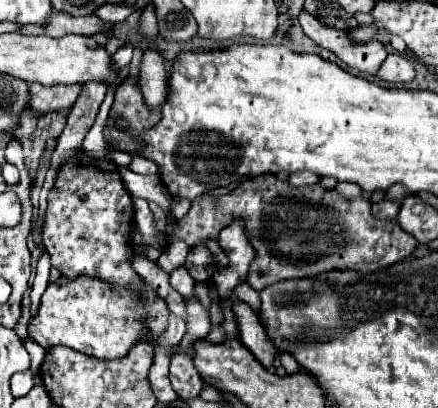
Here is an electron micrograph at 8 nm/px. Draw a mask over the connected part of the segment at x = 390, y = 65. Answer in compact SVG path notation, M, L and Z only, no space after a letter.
M390 54L376 76L380 80L386 80L386 82L394 82L394 84L404 82L406 84L406 82L412 82L416 78L416 70L414 70L414 64L406 56Z

